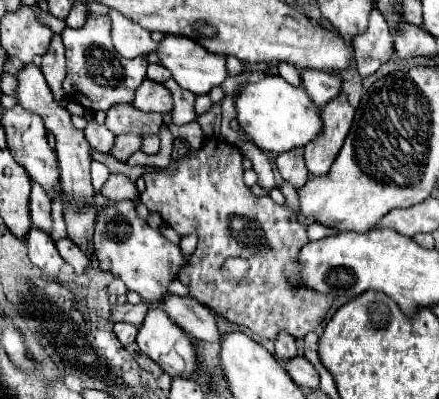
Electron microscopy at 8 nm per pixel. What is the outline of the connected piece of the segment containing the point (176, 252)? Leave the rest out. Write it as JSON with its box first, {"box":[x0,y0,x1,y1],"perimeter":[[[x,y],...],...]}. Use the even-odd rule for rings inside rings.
{"box":[94,199,184,301],"perimeter":[[[128,199],[100,209],[94,231],[94,255],[104,271],[120,277],[126,287],[136,291],[144,301],[158,301],[166,295],[168,283],[176,279],[180,267],[184,265],[180,247],[172,245],[158,229],[152,229],[146,221],[142,221],[134,211],[134,203]]]}

